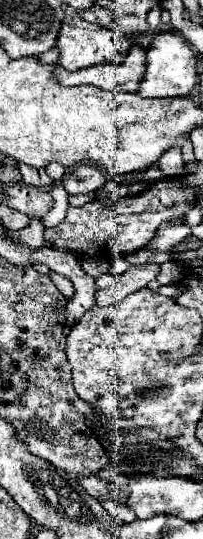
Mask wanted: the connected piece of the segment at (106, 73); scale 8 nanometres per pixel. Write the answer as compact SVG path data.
M133 44L127 52L123 64L97 64L89 68L81 68L75 72L69 72L61 66L55 66L55 80L63 86L81 86L91 84L101 90L111 92L135 92L139 86L139 78L143 78L143 66L147 64L147 52Z

